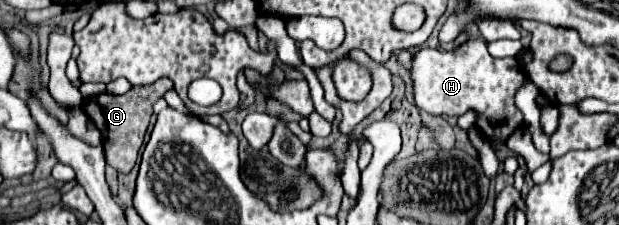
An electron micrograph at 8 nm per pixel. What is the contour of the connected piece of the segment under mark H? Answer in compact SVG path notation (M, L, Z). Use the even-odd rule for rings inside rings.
M470 38L454 48L454 54L442 54L442 64L414 64L412 78L418 108L440 116L460 116L466 110L474 110L478 112L476 126L488 140L506 142L508 136L522 126L522 112L514 104L514 92L522 84L524 74L520 72L516 58L490 56L482 38Z

